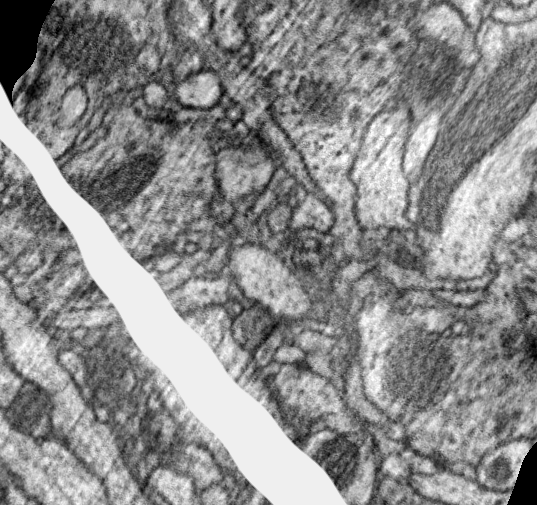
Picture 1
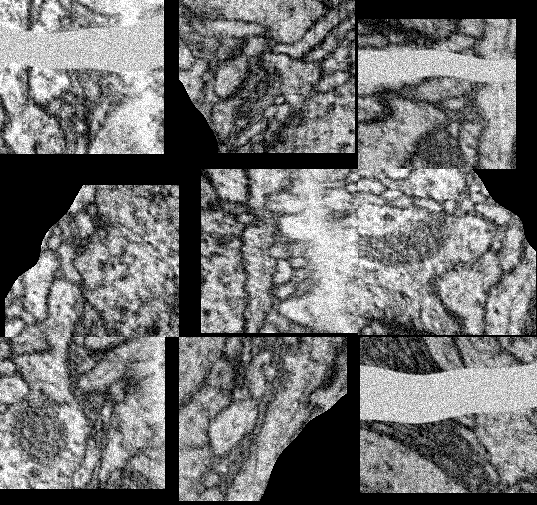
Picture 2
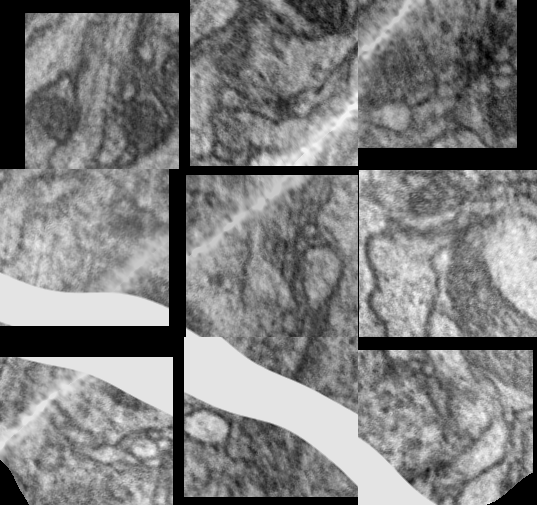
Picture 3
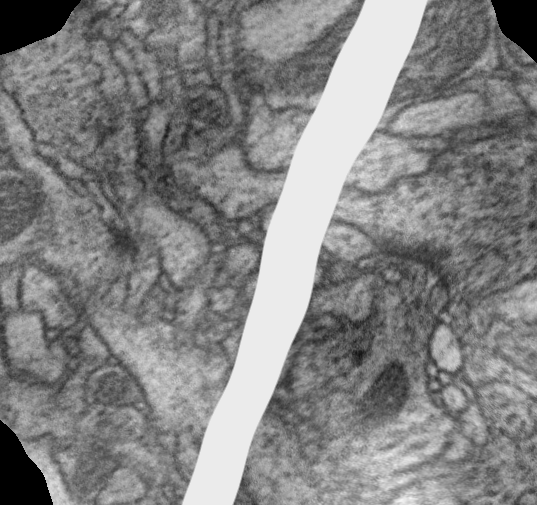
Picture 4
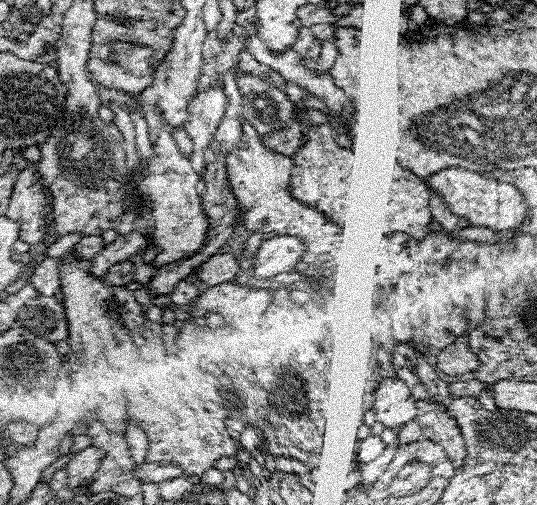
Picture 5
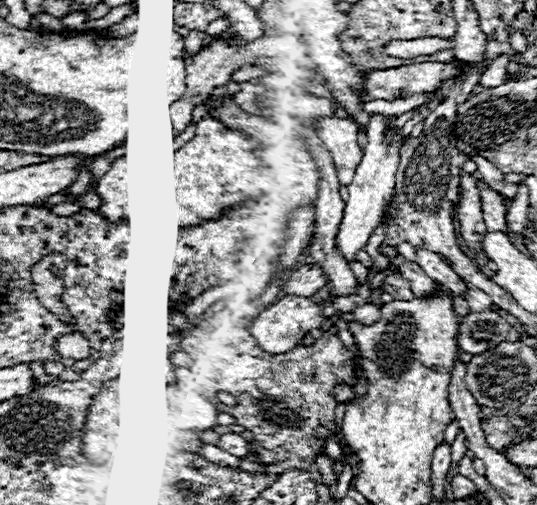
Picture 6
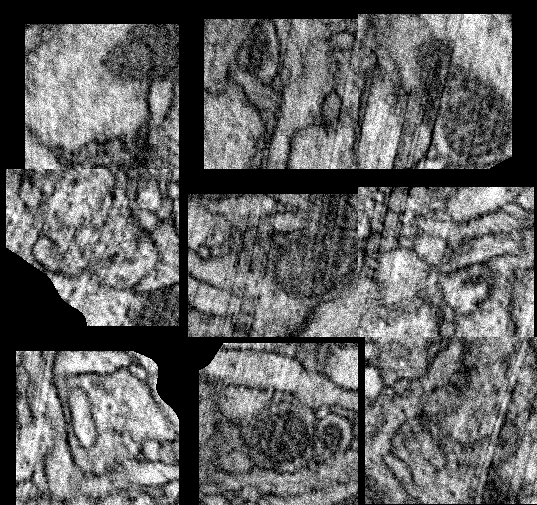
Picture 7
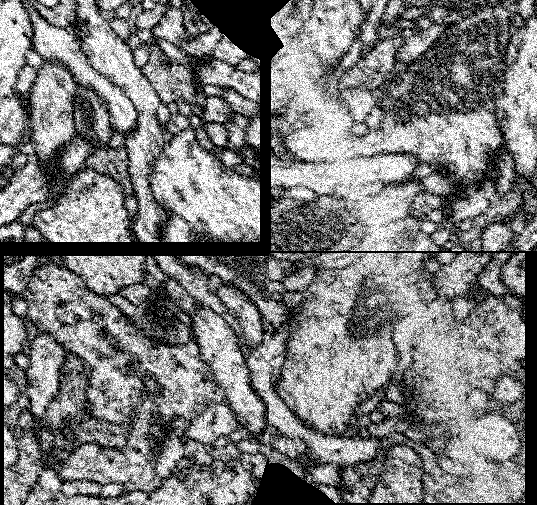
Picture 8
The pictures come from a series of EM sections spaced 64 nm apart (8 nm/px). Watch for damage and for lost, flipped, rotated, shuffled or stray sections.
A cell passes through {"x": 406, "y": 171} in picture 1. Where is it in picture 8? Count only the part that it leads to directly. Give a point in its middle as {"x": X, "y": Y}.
{"x": 219, "y": 343}

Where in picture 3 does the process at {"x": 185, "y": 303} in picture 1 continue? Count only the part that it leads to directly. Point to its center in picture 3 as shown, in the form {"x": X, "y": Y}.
{"x": 226, "y": 189}

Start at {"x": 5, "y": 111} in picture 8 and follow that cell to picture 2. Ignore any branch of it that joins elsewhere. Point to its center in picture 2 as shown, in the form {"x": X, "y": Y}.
{"x": 10, "y": 390}

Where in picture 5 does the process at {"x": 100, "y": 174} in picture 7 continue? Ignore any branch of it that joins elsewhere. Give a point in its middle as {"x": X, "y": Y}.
{"x": 298, "y": 499}

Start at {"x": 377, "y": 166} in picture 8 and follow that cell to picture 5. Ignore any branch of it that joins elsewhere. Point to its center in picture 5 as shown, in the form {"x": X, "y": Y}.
{"x": 88, "y": 248}

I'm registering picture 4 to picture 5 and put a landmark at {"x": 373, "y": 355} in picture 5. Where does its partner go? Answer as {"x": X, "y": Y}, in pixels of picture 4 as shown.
{"x": 417, "y": 314}

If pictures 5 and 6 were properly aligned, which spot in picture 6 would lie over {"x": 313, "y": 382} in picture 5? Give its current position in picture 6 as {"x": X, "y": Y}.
{"x": 244, "y": 401}

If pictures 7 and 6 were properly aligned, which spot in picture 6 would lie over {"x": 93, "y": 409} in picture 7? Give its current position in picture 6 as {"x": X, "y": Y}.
{"x": 418, "y": 35}

